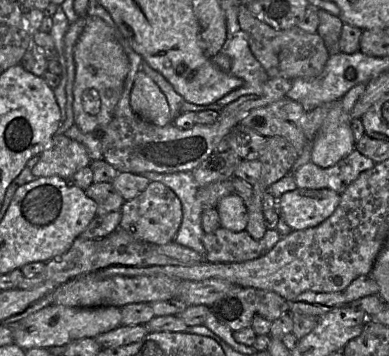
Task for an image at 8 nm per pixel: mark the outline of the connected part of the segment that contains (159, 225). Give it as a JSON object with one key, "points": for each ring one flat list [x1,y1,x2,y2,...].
{"points":[[150,182,135,198,125,201,120,209,119,229,147,244,165,245,172,241,182,222,182,206,176,194,159,182]]}

